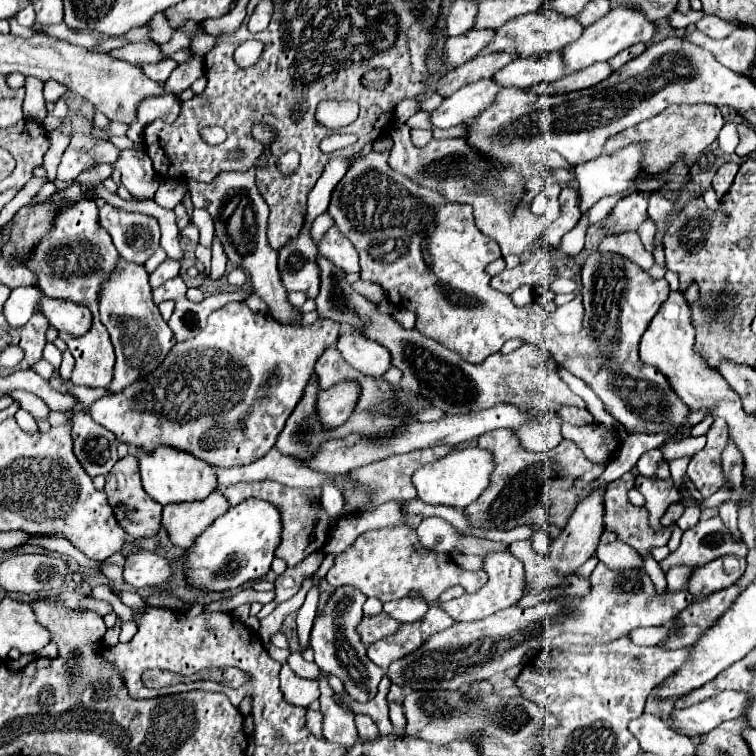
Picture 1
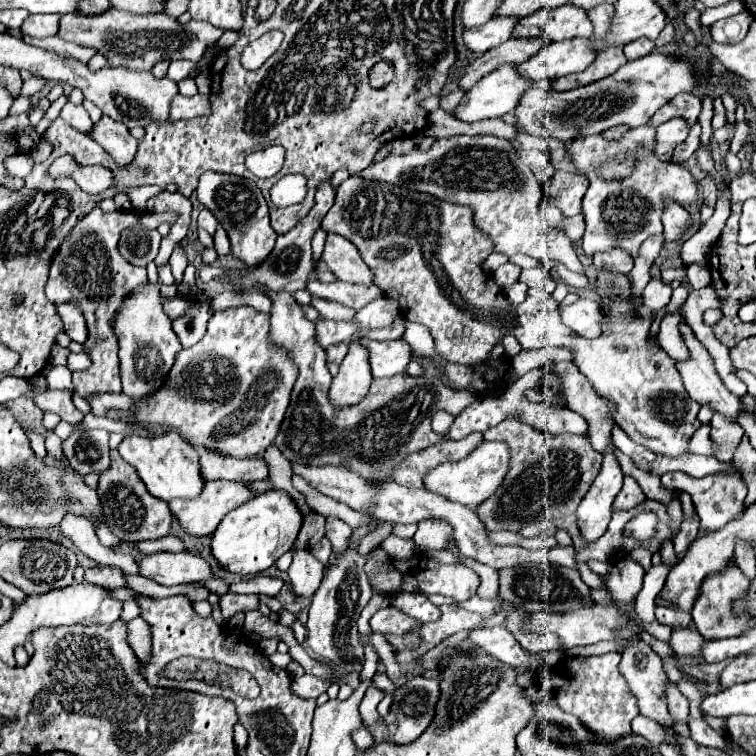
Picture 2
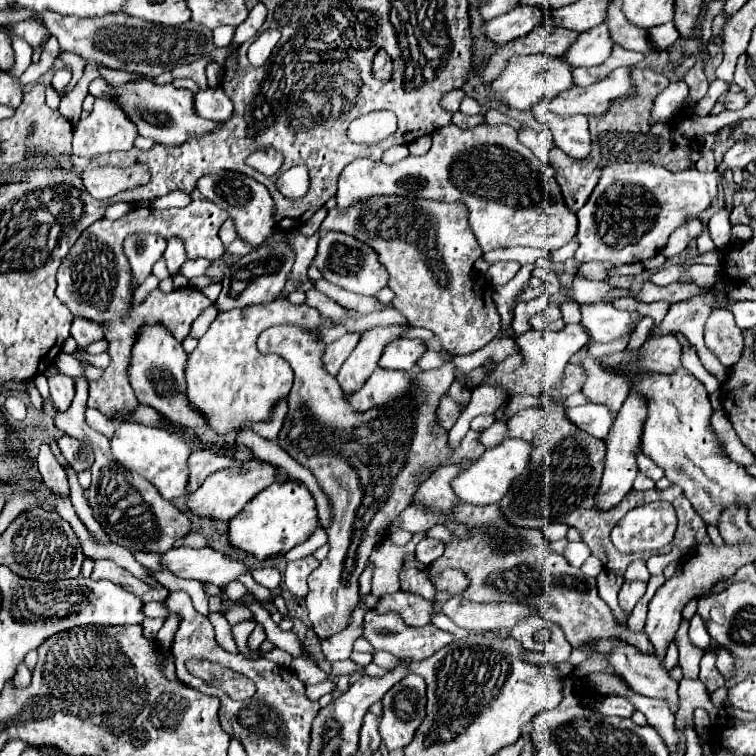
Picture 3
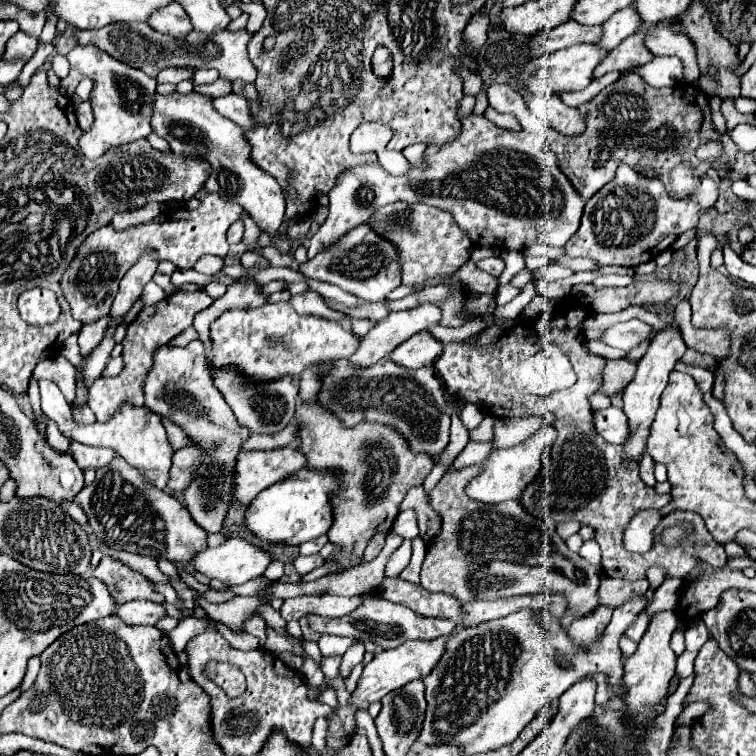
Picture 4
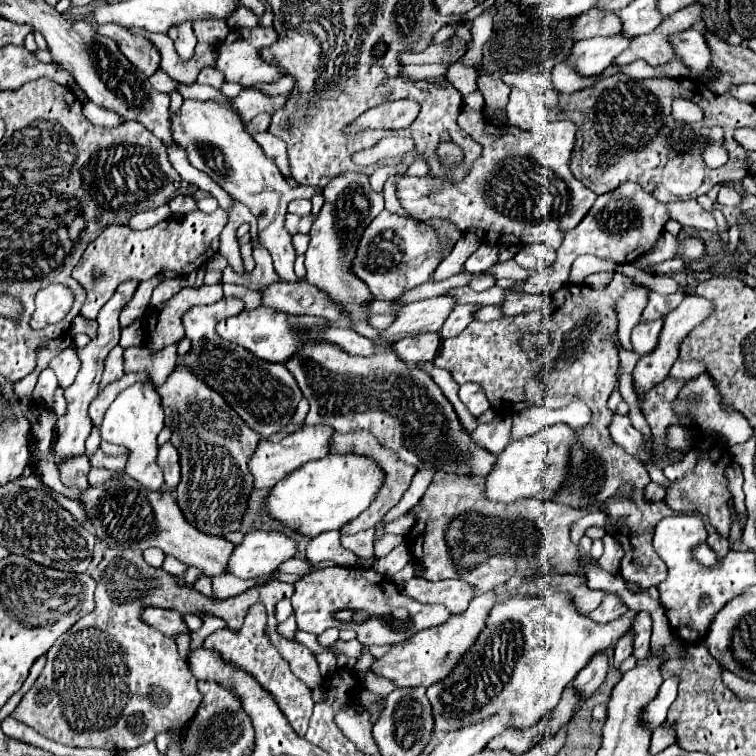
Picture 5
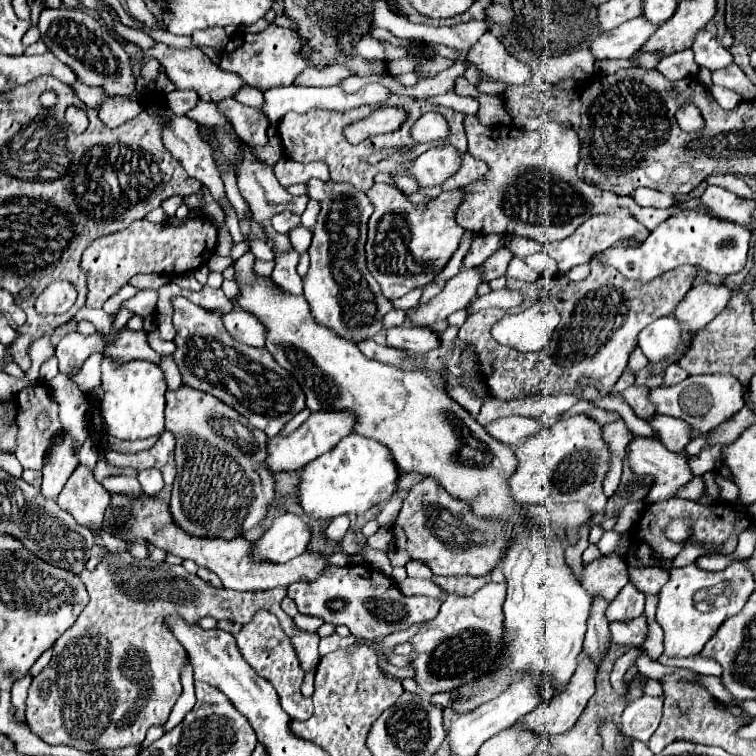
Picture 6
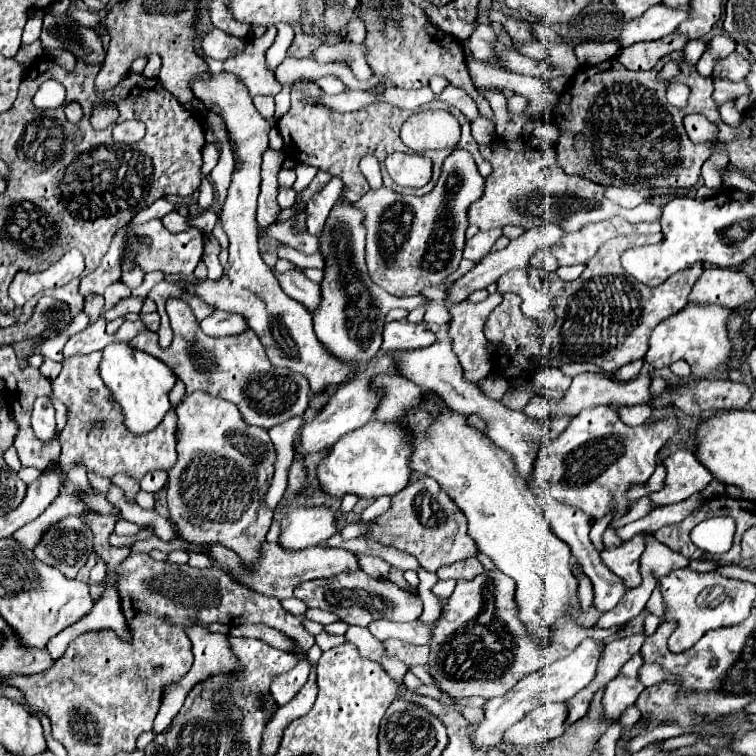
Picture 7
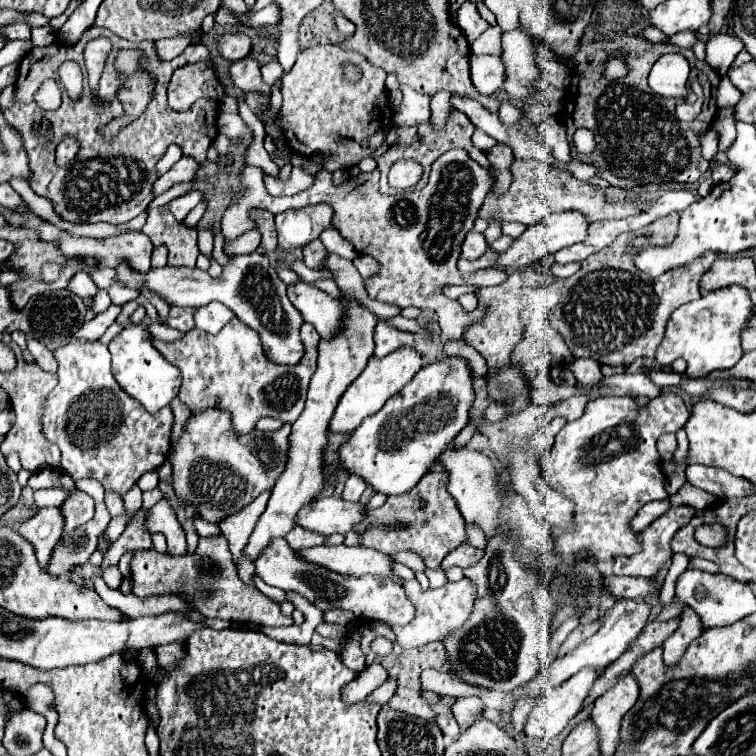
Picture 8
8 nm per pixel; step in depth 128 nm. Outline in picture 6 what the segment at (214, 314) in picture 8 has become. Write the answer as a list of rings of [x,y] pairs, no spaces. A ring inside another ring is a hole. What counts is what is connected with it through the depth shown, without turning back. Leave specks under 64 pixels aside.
[[[232,310],[228,314],[222,314],[222,322],[234,340],[244,342],[248,346],[256,346],[256,348],[264,346],[266,330],[258,322],[256,316],[248,314],[244,310]]]

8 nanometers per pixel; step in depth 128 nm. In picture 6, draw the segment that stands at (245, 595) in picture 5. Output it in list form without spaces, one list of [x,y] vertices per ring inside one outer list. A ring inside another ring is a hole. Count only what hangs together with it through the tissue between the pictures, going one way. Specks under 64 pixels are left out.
[[[128,552],[108,554],[92,572],[84,570],[80,580],[88,588],[90,602],[72,628],[54,642],[54,658],[34,676],[26,698],[26,720],[32,732],[48,744],[66,744],[78,750],[120,750],[144,740],[150,726],[166,722],[182,692],[180,674],[188,664],[186,650],[164,626],[168,614],[198,616],[198,620],[212,616],[248,624],[258,610],[268,610],[278,616],[304,670],[316,668],[320,660],[318,634],[300,630],[280,608],[286,596],[284,588],[266,592],[216,588],[184,572],[182,566],[138,560]]]

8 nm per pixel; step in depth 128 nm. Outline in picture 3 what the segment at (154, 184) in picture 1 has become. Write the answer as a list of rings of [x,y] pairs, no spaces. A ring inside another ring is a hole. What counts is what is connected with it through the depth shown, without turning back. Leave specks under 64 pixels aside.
[[[104,94],[94,100],[94,108],[86,120],[80,120],[74,124],[74,144],[72,150],[78,156],[86,158],[98,158],[104,152],[114,152],[114,150],[130,150],[134,146],[134,140],[138,136],[136,126],[132,126],[130,118],[124,116],[124,110],[120,110],[120,104],[110,96]]]

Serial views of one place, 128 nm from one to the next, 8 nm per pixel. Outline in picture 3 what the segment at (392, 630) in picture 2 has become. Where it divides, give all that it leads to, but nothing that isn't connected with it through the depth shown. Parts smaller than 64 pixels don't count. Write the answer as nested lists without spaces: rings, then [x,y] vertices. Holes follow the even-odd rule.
[[[398,590],[394,594],[380,596],[376,610],[380,610],[380,612],[394,610],[404,618],[406,624],[424,626],[438,612],[438,606],[436,606],[436,602],[430,602],[418,594],[412,594],[408,590]]]

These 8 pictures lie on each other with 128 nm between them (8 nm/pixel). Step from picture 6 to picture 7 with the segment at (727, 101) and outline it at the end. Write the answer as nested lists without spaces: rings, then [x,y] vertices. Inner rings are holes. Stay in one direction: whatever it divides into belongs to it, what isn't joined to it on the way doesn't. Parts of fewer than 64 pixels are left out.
[[[726,102],[724,106],[720,106],[720,116],[722,116],[722,120],[724,120],[726,124],[730,124],[730,126],[740,126],[742,114],[736,112],[734,102]]]

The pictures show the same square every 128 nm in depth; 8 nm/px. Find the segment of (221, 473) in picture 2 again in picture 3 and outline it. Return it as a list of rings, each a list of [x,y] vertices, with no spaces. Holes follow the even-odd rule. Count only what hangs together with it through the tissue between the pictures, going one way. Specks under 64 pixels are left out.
[[[202,450],[202,452],[192,452],[188,458],[188,492],[196,492],[200,488],[200,484],[206,480],[208,474],[228,468],[232,464],[232,460],[228,456],[220,456],[214,454],[210,450]]]

